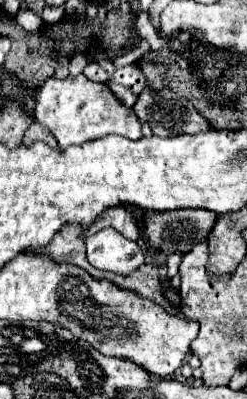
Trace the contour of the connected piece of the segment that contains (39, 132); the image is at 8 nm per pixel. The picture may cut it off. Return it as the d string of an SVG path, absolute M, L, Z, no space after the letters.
M33 123L27 131L25 131L25 137L23 137L23 143L25 145L33 145L35 141L41 141L41 143L47 143L49 147L57 147L55 143L55 137L45 129L45 127L39 127L37 123Z

